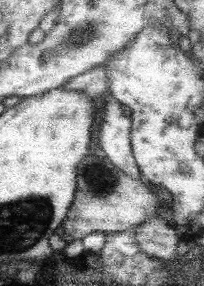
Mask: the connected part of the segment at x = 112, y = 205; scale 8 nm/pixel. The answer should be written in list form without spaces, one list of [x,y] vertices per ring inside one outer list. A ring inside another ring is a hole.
[[[106,157],[89,158],[82,165],[78,197],[69,218],[66,218],[64,222],[62,233],[82,243],[84,238],[90,234],[105,233],[108,235],[126,232],[126,230],[137,231],[148,218],[158,216],[164,208],[169,208],[169,206],[160,200],[157,188],[150,186],[148,182],[132,178],[126,174],[126,171],[109,164]]]

